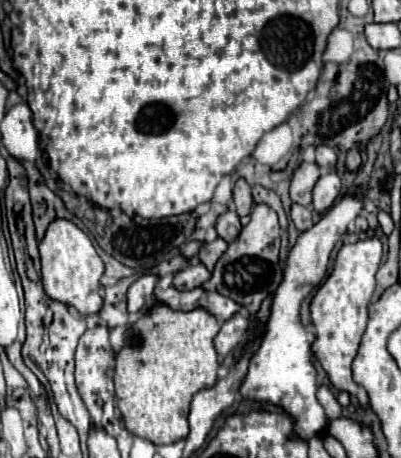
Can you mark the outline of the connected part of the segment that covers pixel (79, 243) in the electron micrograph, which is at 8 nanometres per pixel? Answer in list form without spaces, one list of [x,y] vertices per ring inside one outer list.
[[[51,221],[45,237],[39,243],[41,279],[45,293],[65,305],[73,305],[81,315],[97,313],[103,305],[99,295],[99,277],[103,275],[103,261],[97,255],[91,239],[71,221]]]

